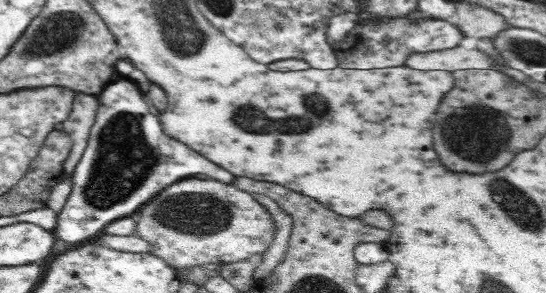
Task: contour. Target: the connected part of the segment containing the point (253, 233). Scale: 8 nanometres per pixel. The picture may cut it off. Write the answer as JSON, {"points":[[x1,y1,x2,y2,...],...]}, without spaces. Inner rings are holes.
{"points":[[205,177,186,178,164,189,150,202,141,206,134,214,135,236,148,243,148,252,161,257,176,274,182,269,211,263,213,266,242,261,257,253,262,254,274,239,276,226,272,215,254,200,252,194,241,191,236,186]]}

